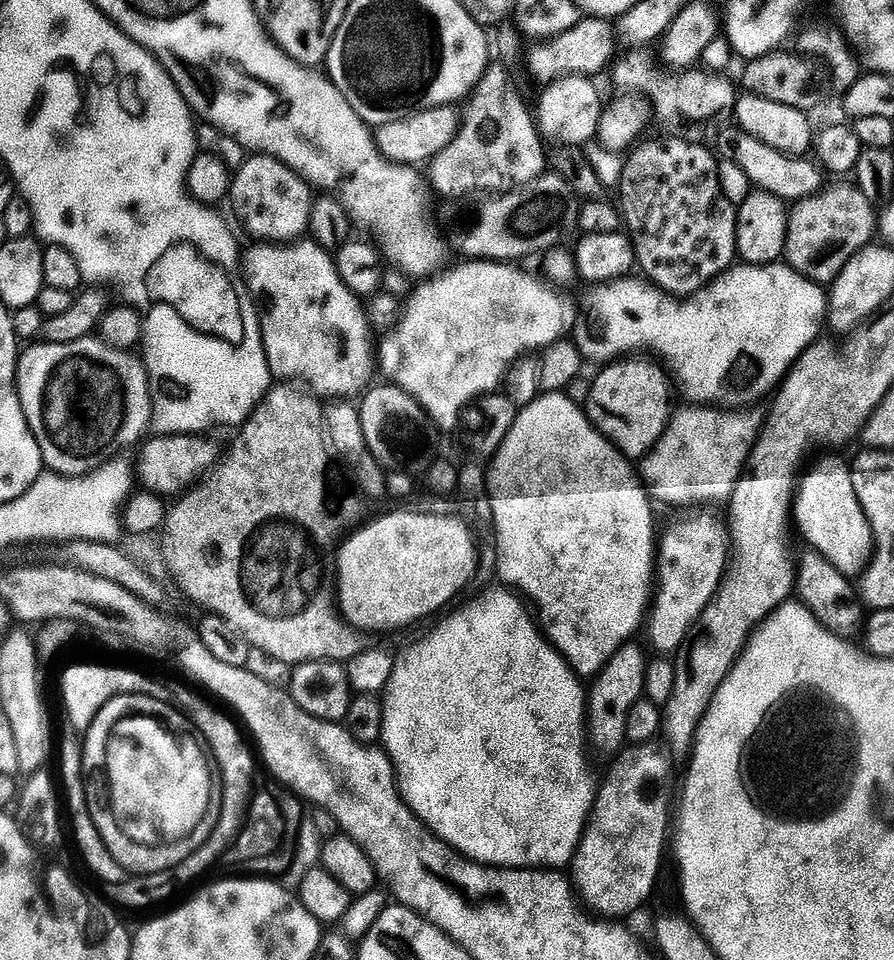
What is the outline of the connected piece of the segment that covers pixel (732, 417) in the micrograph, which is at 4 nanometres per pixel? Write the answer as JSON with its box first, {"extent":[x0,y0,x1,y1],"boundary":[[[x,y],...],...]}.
{"extent":[638,406,762,504],"boundary":[[[688,406],[673,411],[668,429],[653,446],[652,451],[638,464],[638,475],[646,485],[646,491],[653,501],[664,504],[698,504],[706,500],[724,500],[731,497],[740,477],[745,475],[752,447],[762,431],[762,418],[756,412],[723,412],[720,406]]]}

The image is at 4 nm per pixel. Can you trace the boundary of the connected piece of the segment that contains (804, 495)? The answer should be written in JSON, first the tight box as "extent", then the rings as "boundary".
{"extent":[794,460,874,578],"boundary":[[[824,460],[816,472],[801,479],[794,496],[794,524],[808,539],[809,549],[821,552],[842,575],[854,578],[863,573],[874,551],[872,527],[854,494],[852,473],[847,463]]]}

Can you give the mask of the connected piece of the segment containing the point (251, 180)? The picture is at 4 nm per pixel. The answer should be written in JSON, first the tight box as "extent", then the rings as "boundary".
{"extent":[231,155,314,242],"boundary":[[[249,155],[235,173],[232,185],[236,187],[236,196],[231,203],[241,222],[258,236],[257,239],[264,242],[292,240],[303,237],[309,231],[314,192],[308,181],[289,164],[283,164],[274,156]]]}

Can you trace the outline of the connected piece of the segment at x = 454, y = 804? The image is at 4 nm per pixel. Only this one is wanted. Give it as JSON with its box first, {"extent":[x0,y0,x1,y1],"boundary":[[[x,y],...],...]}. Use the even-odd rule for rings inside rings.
{"extent":[382,592,594,870],"boundary":[[[492,592],[489,596],[484,596],[481,600],[472,600],[465,608],[460,608],[453,614],[449,620],[444,620],[437,626],[436,632],[429,634],[425,640],[420,640],[404,657],[397,659],[392,665],[392,677],[388,687],[382,693],[382,703],[384,705],[384,734],[382,737],[383,751],[388,753],[388,759],[392,762],[392,767],[396,770],[396,783],[399,787],[401,796],[404,797],[404,803],[408,809],[413,812],[424,825],[426,825],[433,836],[449,844],[451,848],[456,849],[461,856],[468,857],[478,864],[485,866],[495,866],[497,868],[546,868],[549,870],[560,870],[565,866],[571,865],[572,860],[580,846],[580,840],[583,838],[585,824],[592,812],[594,801],[594,785],[592,786],[592,776],[588,773],[588,760],[584,757],[584,744],[586,748],[586,688],[582,685],[581,677],[577,676],[569,666],[567,660],[548,643],[543,631],[538,627],[537,621],[530,613],[524,609],[525,601],[519,595],[508,592]]]}

